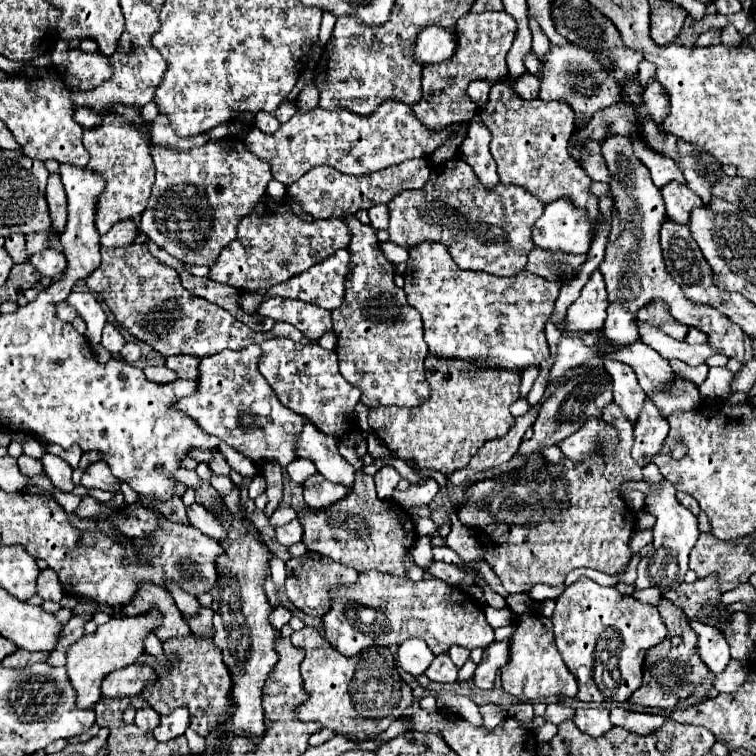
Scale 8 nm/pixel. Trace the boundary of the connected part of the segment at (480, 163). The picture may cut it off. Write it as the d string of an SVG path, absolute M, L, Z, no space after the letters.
M474 116L472 124L470 124L470 134L466 136L466 140L462 142L462 148L460 148L460 158L474 168L476 176L486 186L492 186L498 182L496 162L488 148L490 140L492 140L492 134L490 134L488 126L480 120L480 116Z

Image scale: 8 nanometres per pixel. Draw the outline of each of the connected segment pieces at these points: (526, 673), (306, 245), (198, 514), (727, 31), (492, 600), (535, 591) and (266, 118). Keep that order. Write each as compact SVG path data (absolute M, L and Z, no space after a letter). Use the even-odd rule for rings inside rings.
M524 614L518 616L518 628L512 634L512 656L506 666L500 670L502 674L502 688L516 696L520 702L530 702L544 696L576 696L578 682L572 672L566 668L560 652L554 644L552 620L540 614Z
M270 196L262 198L260 208L264 208L266 214L256 214L254 210L238 224L238 238L230 242L220 252L214 266L210 266L210 280L240 290L270 288L308 270L310 266L326 260L336 250L350 244L348 228L342 218L304 222L296 216L290 216L290 206L286 200L272 200Z
M194 502L192 506L186 508L188 520L192 526L196 526L200 532L204 532L206 536L214 538L214 540L222 540L222 536L226 536L226 530L222 528L222 524L198 502Z
M726 26L724 28L724 34L722 34L722 44L732 44L732 46L740 46L742 44L742 38L740 38L740 34L738 34L738 30L734 28L734 26Z
M484 588L482 592L484 592L484 600L488 606L492 606L492 608L504 608L506 606L506 600L500 594L496 594L492 588Z
M538 584L538 586L534 586L534 588L528 592L528 596L530 596L534 602L542 602L542 600L546 600L546 598L556 598L564 588L566 588L566 586L546 588L544 584Z
M258 112L254 116L254 126L260 128L264 134L274 134L278 128L280 128L280 122L276 120L274 114L270 112Z

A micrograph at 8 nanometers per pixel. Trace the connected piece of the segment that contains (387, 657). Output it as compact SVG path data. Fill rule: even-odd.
M310 626L294 632L292 644L306 652L300 670L310 698L298 708L302 722L320 722L350 740L370 740L386 732L386 728L398 720L408 706L412 706L412 688L400 678L394 656L388 648L360 652L358 656L346 658L340 652L332 652L318 630Z

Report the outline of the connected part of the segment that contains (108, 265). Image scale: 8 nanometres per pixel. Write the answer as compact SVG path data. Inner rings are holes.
M130 244L124 248L102 248L102 264L84 280L92 292L104 298L122 328L126 328L134 338L150 344L166 358L174 354L204 358L222 350L244 350L250 344L262 344L274 336L286 336L300 344L314 344L298 328L286 322L276 322L270 332L254 332L246 324L234 320L228 312L222 312L216 304L198 300L198 296L180 284L168 284L178 280L168 272L172 272L172 268L158 262L150 254L148 246Z

